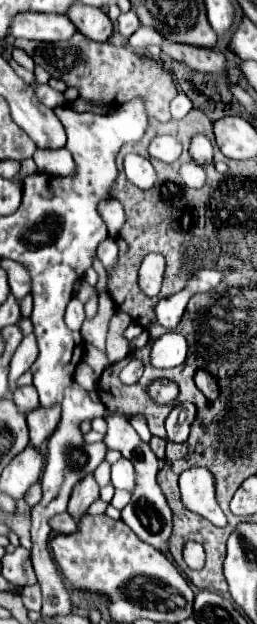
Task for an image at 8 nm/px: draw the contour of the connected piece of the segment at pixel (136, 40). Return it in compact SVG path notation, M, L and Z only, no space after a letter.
M140 26L140 28L130 36L128 42L130 42L130 46L132 46L134 50L144 50L144 48L148 48L148 46L152 46L152 44L162 44L164 38L162 38L160 34L156 34L156 32L152 32L150 28Z

